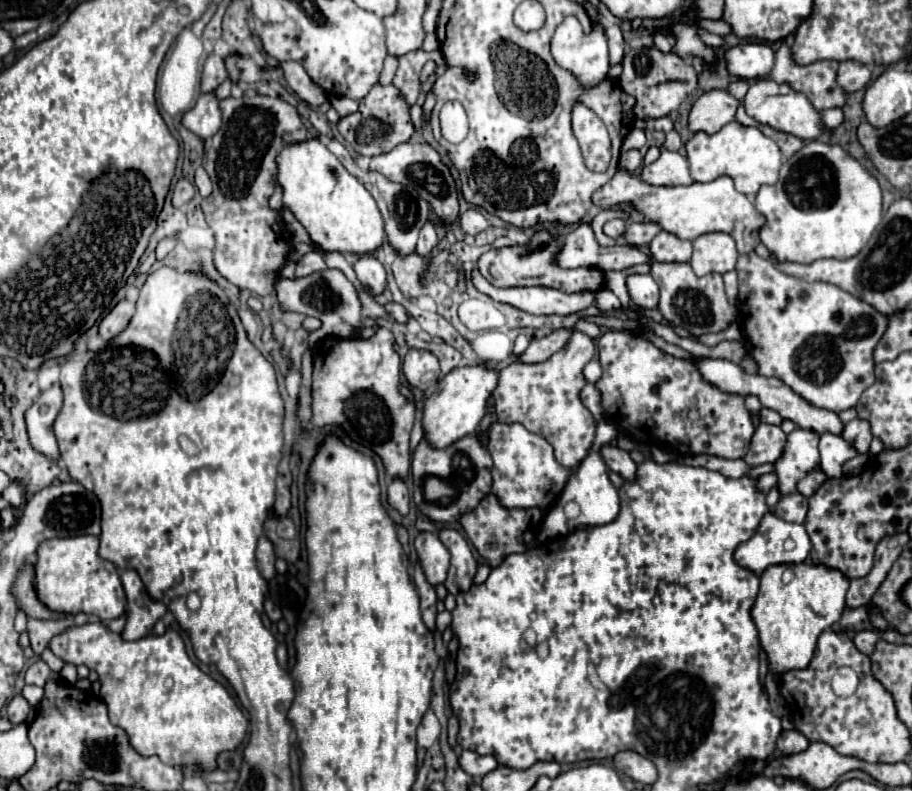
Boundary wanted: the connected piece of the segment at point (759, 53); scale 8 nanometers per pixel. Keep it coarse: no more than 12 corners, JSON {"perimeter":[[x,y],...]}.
{"perimeter":[[765,42],[727,52],[727,70],[743,80],[769,76],[775,52]]}

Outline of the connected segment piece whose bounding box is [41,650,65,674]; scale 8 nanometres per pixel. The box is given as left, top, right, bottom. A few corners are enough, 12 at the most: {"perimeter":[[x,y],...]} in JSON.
{"perimeter":[[45,650],[41,658],[49,664],[53,674],[59,674],[65,666],[59,656]]}

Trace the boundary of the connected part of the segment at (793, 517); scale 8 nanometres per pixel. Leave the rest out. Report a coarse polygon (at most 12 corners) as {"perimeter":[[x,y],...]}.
{"perimeter":[[799,492],[783,496],[775,514],[803,524],[807,498]]}

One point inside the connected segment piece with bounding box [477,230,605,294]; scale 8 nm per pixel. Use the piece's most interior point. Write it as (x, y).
(515, 265)

